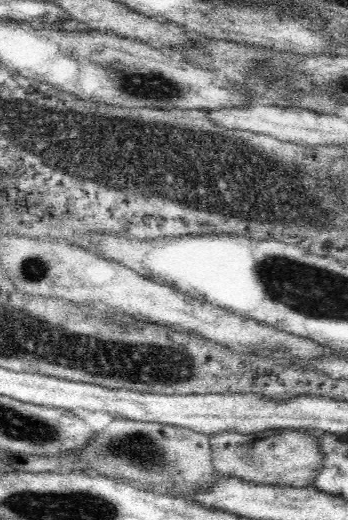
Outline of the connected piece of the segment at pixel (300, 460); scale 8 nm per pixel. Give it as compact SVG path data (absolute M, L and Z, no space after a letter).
M267 429L261 433L241 435L235 431L211 435L211 457L215 471L225 479L241 479L255 485L271 485L271 487L313 487L315 477L323 469L325 457L321 453L321 445L317 441L319 433L303 431L303 429Z

